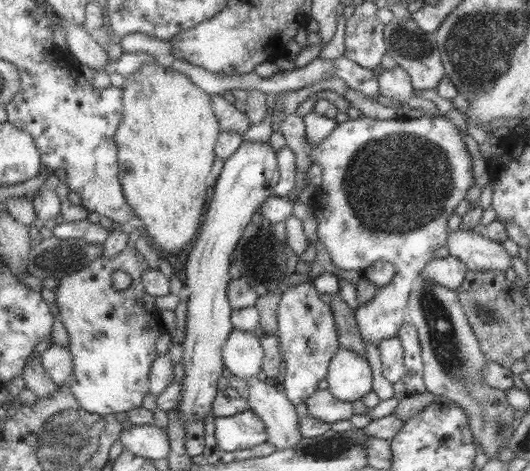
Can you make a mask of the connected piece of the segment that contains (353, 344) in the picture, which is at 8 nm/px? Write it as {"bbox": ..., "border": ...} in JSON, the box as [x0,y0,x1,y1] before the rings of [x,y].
{"bbox":[328,293,367,360],"border":[[[331,293],[330,296],[331,300],[329,300],[328,306],[333,315],[335,329],[337,329],[337,347],[357,352],[367,360],[365,342],[358,332],[354,310],[343,302],[338,293]]]}

